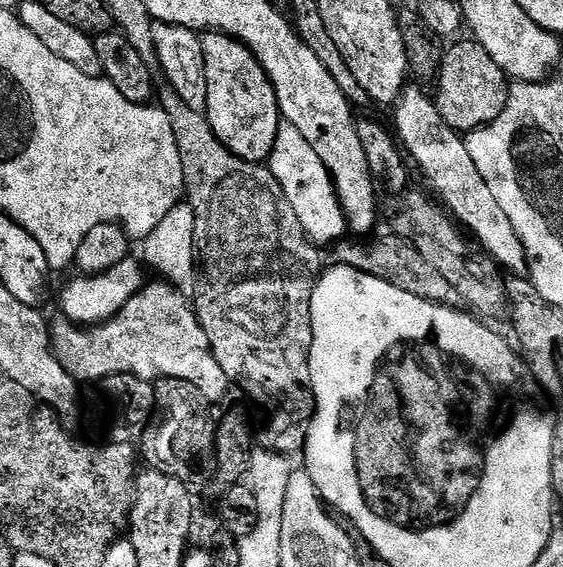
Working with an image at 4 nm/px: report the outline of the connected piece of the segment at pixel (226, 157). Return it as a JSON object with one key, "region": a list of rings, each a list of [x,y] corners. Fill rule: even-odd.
{"region":[[[164,87],[161,93],[159,90],[158,105],[166,111],[170,127],[174,127],[178,155],[182,155],[186,201],[196,216],[196,317],[202,331],[206,331],[211,353],[229,382],[238,383],[250,398],[270,408],[272,421],[261,435],[259,432],[259,446],[292,457],[306,446],[309,423],[315,413],[315,401],[309,386],[309,351],[313,343],[312,292],[322,272],[321,250],[302,231],[302,223],[298,223],[290,199],[286,199],[267,164],[247,161],[231,153],[214,135],[207,116],[186,107],[171,87]]]}

